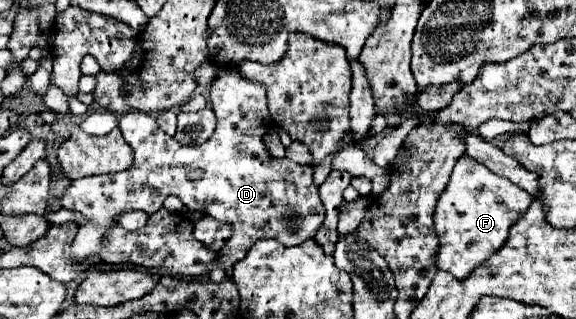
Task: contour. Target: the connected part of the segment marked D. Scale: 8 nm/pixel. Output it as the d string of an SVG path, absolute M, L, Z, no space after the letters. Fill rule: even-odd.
M224 69L210 87L210 103L218 117L216 131L210 141L192 147L178 145L178 141L166 135L148 113L130 111L122 115L118 127L126 143L134 149L134 165L120 173L76 179L60 197L60 207L78 211L86 219L72 243L72 263L82 263L84 259L100 255L104 233L118 225L120 215L136 209L152 215L162 207L168 195L176 195L188 209L210 215L232 227L232 235L224 245L226 249L222 247L224 263L234 265L234 251L244 251L246 257L248 249L260 239L276 239L286 247L314 239L324 221L324 205L314 185L312 165L274 159L274 169L266 169L258 157L254 157L254 161L250 161L250 157L238 157L238 169L234 169L234 149L266 149L262 137L272 121L266 89L258 81L244 79L236 69ZM192 167L204 169L198 181L188 179Z

